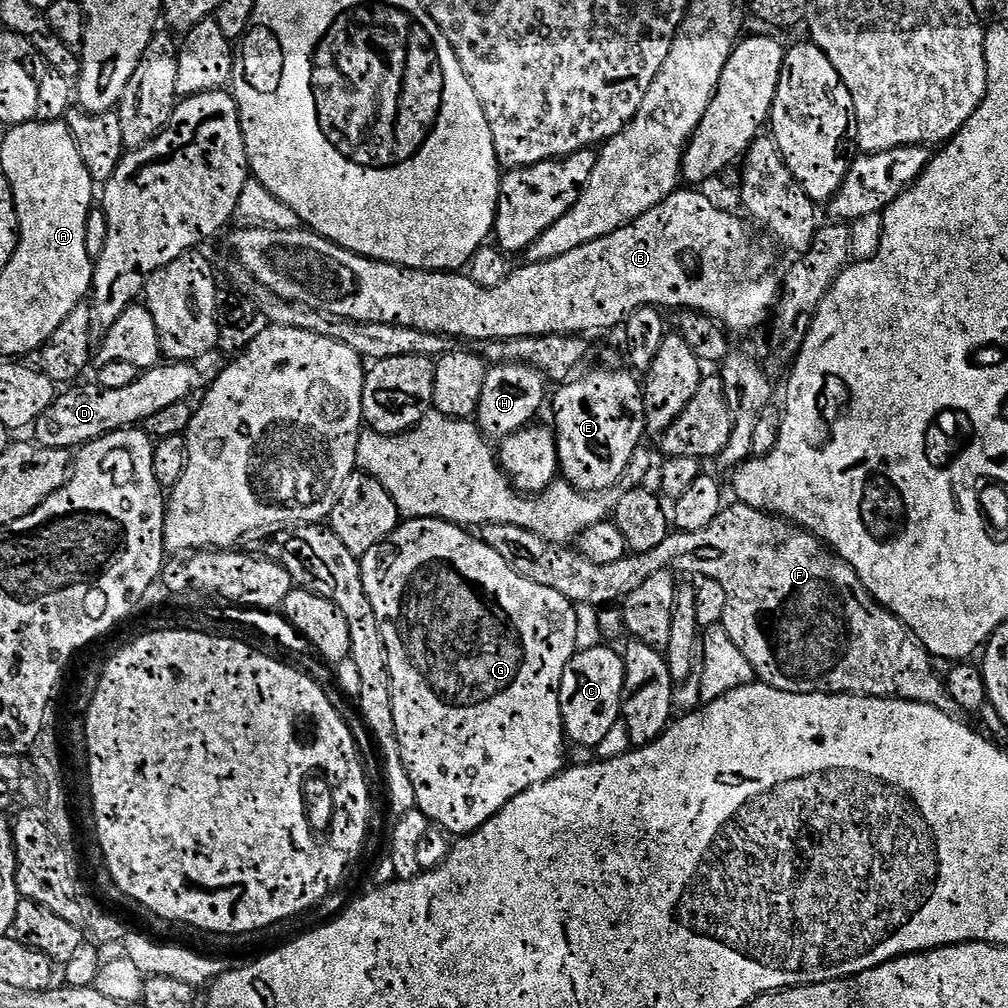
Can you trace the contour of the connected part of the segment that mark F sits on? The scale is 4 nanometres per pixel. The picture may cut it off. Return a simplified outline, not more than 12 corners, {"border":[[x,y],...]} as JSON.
{"border":[[736,502],[722,582],[759,683],[959,717],[920,639],[811,532]]}

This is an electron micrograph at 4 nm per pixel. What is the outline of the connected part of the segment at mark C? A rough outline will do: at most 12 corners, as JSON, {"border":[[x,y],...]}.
{"border":[[577,651],[560,683],[567,739],[594,750],[621,723],[624,657]]}

